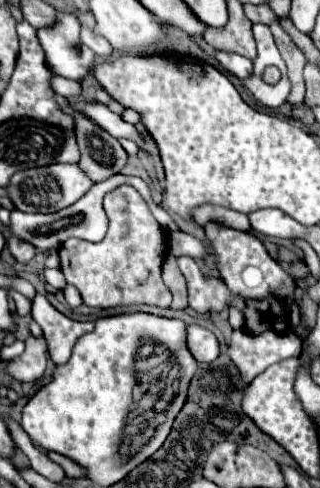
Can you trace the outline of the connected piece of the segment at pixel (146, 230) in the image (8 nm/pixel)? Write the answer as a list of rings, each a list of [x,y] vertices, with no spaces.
[[[118,186],[104,196],[104,210],[108,216],[108,232],[102,242],[88,242],[70,238],[62,244],[60,270],[68,284],[74,284],[86,306],[102,308],[102,282],[118,282],[118,304],[156,304],[170,306],[172,294],[162,282],[162,264],[168,254],[168,234],[150,212],[148,202],[134,186]]]

